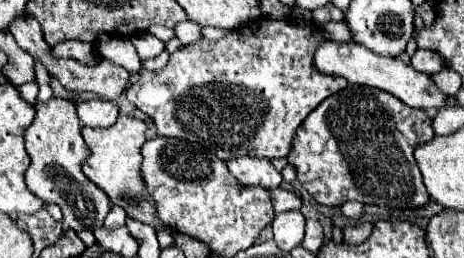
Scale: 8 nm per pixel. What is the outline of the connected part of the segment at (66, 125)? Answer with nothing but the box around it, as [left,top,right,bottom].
[25,97,111,231]

